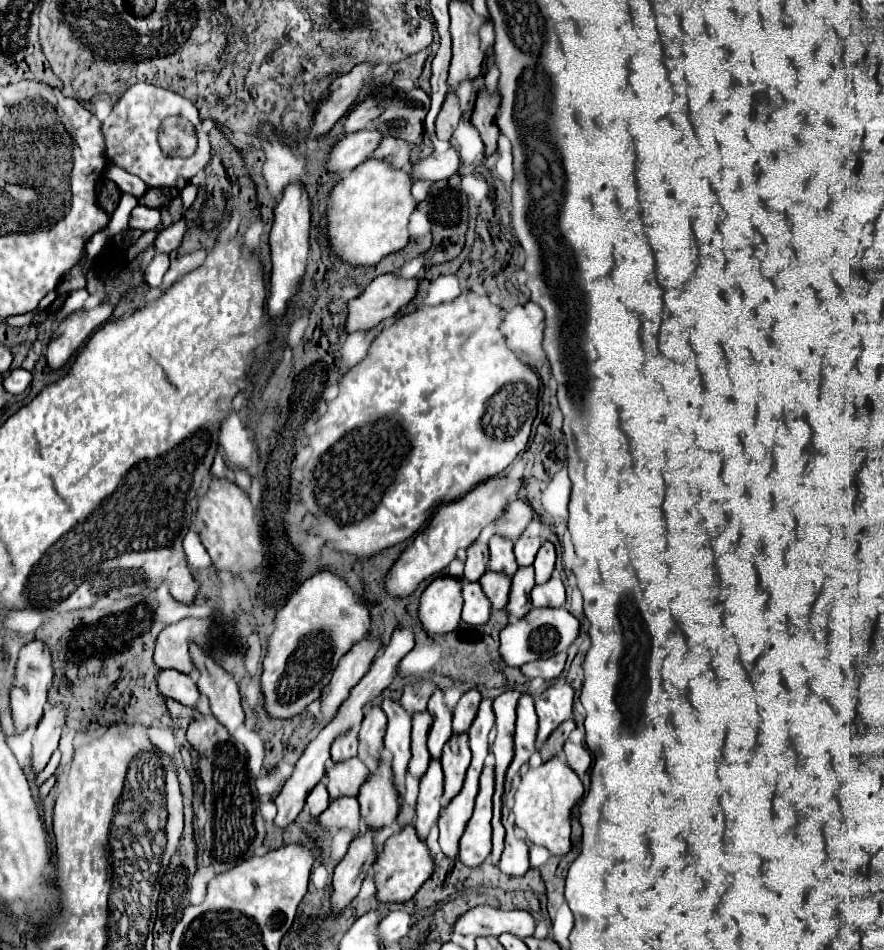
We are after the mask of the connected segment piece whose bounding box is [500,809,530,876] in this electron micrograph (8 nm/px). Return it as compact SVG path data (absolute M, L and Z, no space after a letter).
M510 809L502 811L502 823L506 830L504 839L504 852L500 860L500 870L508 876L522 876L528 872L528 846L524 840L518 840L515 834L515 825L508 821Z

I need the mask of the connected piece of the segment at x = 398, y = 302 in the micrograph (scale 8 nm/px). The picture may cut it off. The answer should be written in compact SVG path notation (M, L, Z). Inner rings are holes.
M384 274L374 278L366 290L348 302L348 318L344 332L352 334L358 330L372 330L384 318L394 316L416 296L418 282L414 278L404 280L396 274Z

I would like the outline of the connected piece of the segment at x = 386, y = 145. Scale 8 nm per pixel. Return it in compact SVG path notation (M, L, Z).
M386 136L380 140L378 148L372 152L372 158L382 158L392 164L392 168L404 168L410 162L410 144L404 144L404 140L396 140L392 136Z

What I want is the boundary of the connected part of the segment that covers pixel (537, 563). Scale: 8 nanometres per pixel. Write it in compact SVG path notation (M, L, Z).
M544 542L542 548L538 550L538 556L534 560L534 568L536 568L536 584L544 584L550 580L552 570L554 570L554 562L556 562L556 550L552 542Z

